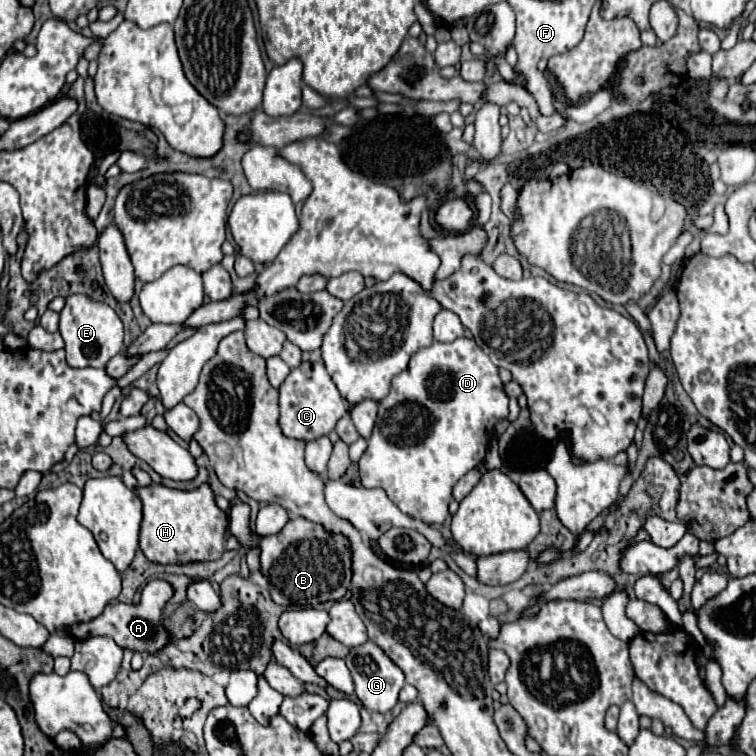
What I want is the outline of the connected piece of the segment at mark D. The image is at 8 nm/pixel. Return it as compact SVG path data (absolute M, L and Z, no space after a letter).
M458 337L456 341L452 343L440 343L440 341L434 341L430 347L424 347L420 349L416 355L412 355L410 363L408 363L408 369L402 371L400 375L394 377L392 381L392 389L390 393L380 401L380 409L378 409L378 419L376 419L376 427L372 431L372 437L368 439L368 449L364 453L364 459L358 461L359 475L362 479L362 485L364 487L382 487L388 497L398 505L400 511L432 525L432 523L444 523L444 519L448 517L448 505L452 501L452 487L456 485L456 481L466 475L470 469L478 467L482 461L484 461L484 455L486 455L486 447L488 447L488 441L490 441L490 435L492 435L492 429L498 421L506 419L508 417L508 395L504 391L504 383L500 381L500 375L498 375L498 367L490 361L490 357L476 345L474 339L468 339L468 337Z

